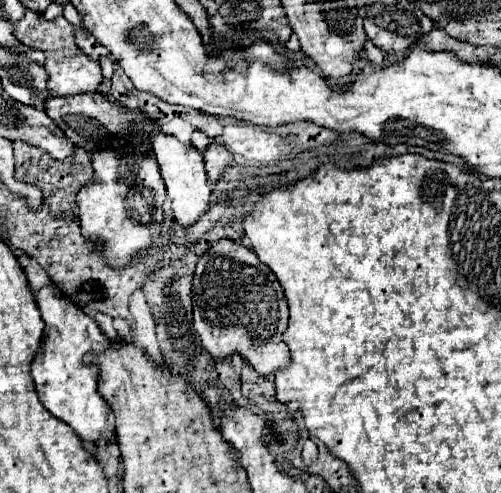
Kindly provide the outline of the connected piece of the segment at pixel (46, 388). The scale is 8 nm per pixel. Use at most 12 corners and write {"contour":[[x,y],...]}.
{"contour":[[45,286],[31,374],[41,404],[87,442],[115,441],[83,360],[111,342],[97,322]]}

